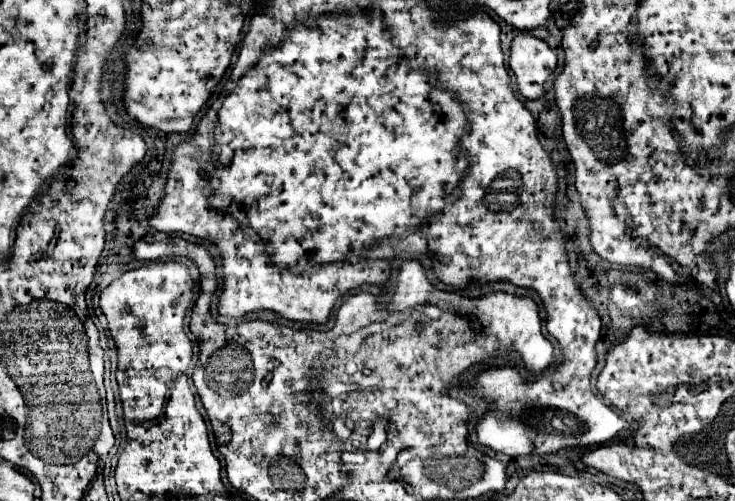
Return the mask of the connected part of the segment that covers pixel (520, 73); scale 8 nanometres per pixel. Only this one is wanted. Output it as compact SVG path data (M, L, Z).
M518 33L512 41L510 69L516 75L520 93L526 99L538 99L544 93L544 83L556 67L556 53L546 41L530 35Z

